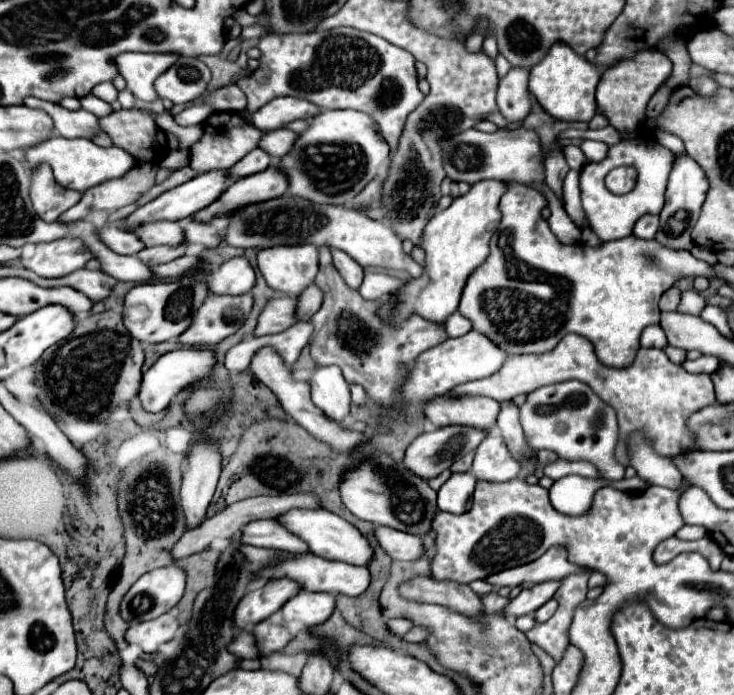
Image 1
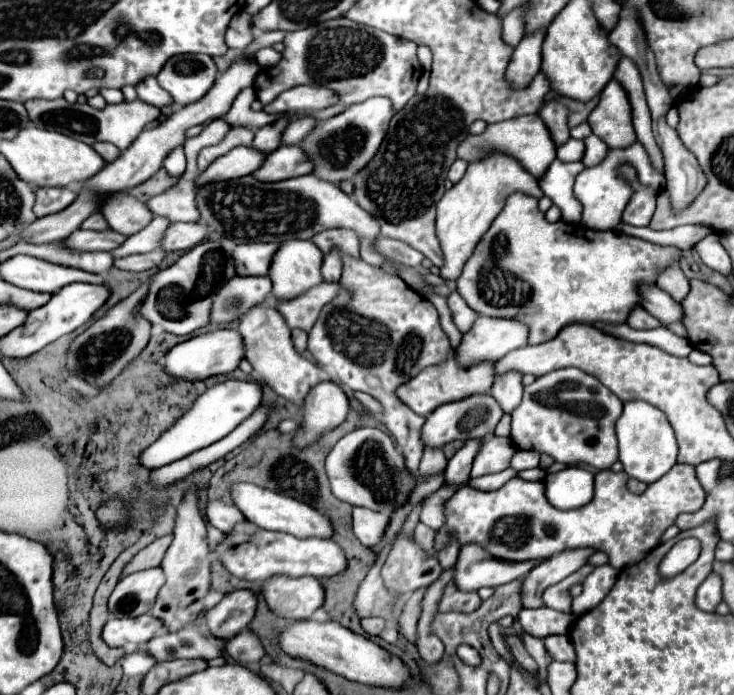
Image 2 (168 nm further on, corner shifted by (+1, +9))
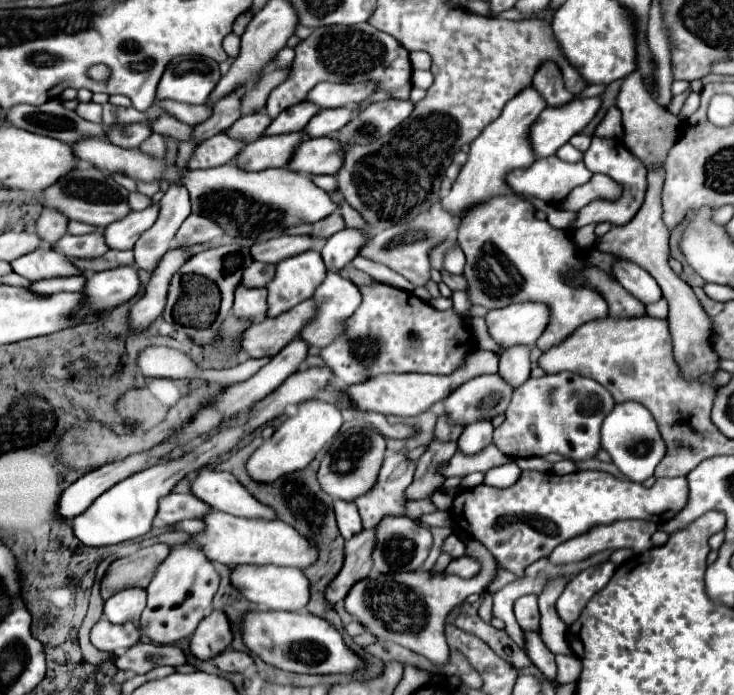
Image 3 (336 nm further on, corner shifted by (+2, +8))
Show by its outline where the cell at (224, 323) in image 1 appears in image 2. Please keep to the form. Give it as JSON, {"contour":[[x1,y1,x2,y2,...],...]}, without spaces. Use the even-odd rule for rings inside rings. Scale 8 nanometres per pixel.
{"contour":[[234,277,216,295,212,307,212,323,228,323,242,317,252,305,266,299,272,289,268,277]]}

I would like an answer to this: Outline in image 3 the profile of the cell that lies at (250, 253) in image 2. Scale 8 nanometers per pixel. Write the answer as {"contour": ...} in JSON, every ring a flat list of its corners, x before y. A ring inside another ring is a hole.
{"contour":[[283,234,283,236,279,236,279,238,253,244,249,252,251,252,253,260,257,260,257,262,277,264,277,262,281,262,283,258,289,258,289,256,293,256,293,254,299,254,299,252,311,250,311,248,319,248,319,242,315,242,313,238]]}

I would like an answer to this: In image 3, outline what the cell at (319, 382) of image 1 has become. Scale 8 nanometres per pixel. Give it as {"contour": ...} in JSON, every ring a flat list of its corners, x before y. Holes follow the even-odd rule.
{"contour":[[305,400,299,404,299,410,295,416,287,418,277,430,275,434,265,440,249,458,247,462,247,472,253,480,257,482,271,482,283,474,301,470,303,466,307,466,315,454,333,440,333,436,339,432,339,428,343,426,343,414,339,410,339,406,335,406,333,402,327,400]]}

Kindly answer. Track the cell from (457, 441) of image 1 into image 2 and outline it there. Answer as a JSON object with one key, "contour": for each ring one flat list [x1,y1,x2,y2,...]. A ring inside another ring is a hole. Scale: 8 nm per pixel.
{"contour":[[486,393,486,395,474,395,460,399,456,403,444,403,440,405,432,415,428,415,424,427,422,427,422,441,428,447,444,447,450,441,466,441,466,439,482,439,494,435,494,427,502,419,504,411,496,403,496,399]]}

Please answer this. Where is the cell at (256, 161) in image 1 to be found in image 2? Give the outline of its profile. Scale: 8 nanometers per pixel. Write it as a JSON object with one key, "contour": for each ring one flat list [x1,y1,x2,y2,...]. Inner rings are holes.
{"contour":[[288,117,284,119,278,119,262,129,256,131,256,139,254,139,254,145,258,151,264,151,264,153,272,153,274,149,280,147,280,133,284,133,286,125,288,125]]}

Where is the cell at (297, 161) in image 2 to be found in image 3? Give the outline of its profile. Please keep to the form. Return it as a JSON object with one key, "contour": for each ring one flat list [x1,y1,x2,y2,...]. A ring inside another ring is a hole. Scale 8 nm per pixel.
{"contour":[[311,138,295,148,287,168,301,174,335,174,341,164,343,156,331,138]]}

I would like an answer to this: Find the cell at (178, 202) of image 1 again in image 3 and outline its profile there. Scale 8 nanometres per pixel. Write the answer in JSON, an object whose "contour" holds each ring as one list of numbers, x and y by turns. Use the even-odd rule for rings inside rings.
{"contour":[[281,134,281,136,261,136,259,140,247,144,237,154,237,166,247,172,281,168,291,156,291,150,303,140,303,134]]}

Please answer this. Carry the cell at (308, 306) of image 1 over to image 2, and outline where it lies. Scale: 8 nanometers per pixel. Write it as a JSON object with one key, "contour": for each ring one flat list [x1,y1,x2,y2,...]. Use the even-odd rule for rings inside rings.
{"contour":[[332,249,332,253,324,255,322,275,324,275,324,281,338,281,340,279,340,275,342,275,342,253,340,253,340,249]]}

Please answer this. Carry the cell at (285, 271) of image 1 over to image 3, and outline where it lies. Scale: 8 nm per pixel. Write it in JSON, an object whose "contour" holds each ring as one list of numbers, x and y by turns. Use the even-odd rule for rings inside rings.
{"contour":[[307,250,279,262,275,278,267,284,267,316,279,316,299,302,311,298,325,274,327,270,317,250]]}

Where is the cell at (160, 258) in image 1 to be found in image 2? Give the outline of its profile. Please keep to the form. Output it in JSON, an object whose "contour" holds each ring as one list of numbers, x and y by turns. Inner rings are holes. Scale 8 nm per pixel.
{"contour":[[172,223,162,239,164,251,188,251,194,245,202,243,208,235,206,225,202,223]]}

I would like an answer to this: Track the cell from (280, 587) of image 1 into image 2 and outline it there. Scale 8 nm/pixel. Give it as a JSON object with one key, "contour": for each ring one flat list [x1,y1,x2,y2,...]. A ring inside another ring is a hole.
{"contour":[[240,589,228,593,216,607,206,611,206,625,210,635,228,641,248,627,256,611,256,595]]}

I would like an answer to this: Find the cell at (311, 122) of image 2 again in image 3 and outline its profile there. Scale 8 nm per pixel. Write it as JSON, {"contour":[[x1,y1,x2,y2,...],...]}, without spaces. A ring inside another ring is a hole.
{"contour":[[333,108,333,110,319,110,309,124,305,126,305,136,309,138,321,138,321,136,329,136,335,130,343,128,345,122,349,122,353,116,351,108]]}

